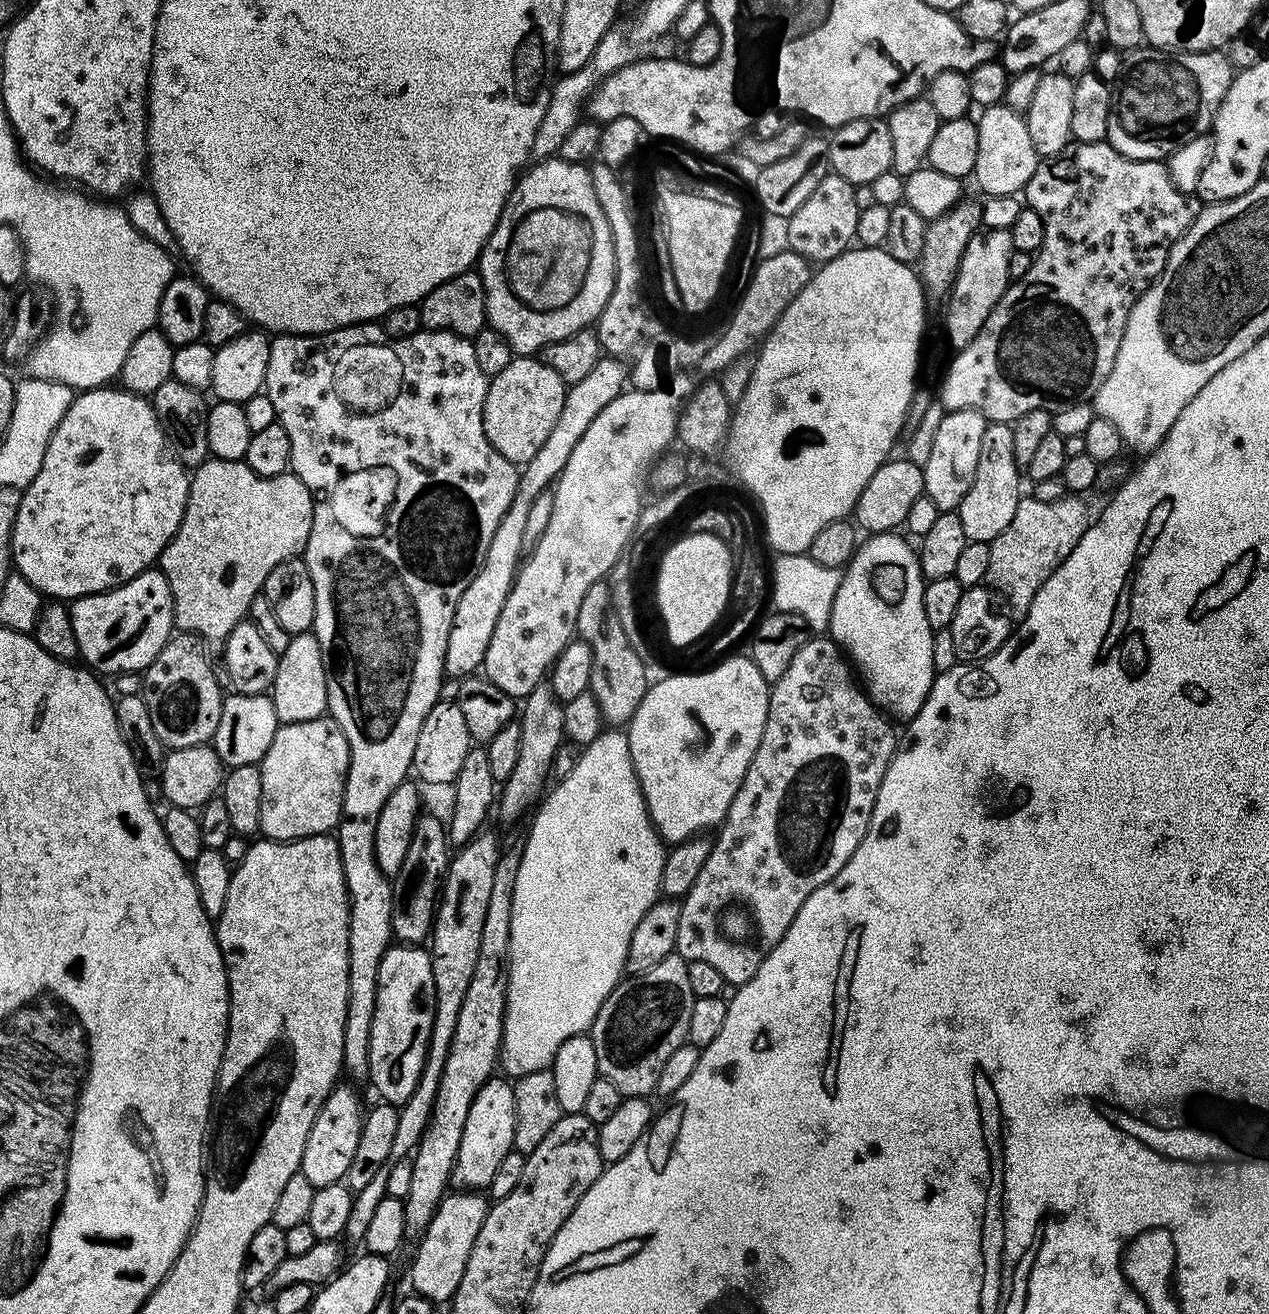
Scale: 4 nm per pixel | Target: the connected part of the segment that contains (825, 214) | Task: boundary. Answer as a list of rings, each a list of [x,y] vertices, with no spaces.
[[[830,174],[818,182],[818,190],[802,202],[794,215],[787,217],[788,244],[793,252],[802,254],[810,262],[817,265],[825,264],[828,260],[838,258],[847,252],[853,241],[856,240],[860,207],[856,201],[856,185],[846,182],[846,178]]]

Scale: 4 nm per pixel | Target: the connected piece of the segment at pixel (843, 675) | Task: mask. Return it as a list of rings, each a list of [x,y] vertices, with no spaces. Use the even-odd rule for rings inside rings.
[[[816,634],[801,646],[786,670],[783,671],[782,676],[771,685],[768,694],[766,726],[762,730],[762,742],[758,742],[758,750],[746,770],[746,778],[734,798],[734,802],[730,802],[728,817],[724,819],[723,824],[719,825],[718,831],[715,833],[717,836],[714,836],[712,840],[710,858],[706,858],[706,866],[702,866],[702,874],[698,874],[694,886],[690,886],[690,890],[682,897],[680,917],[678,918],[678,942],[676,943],[676,952],[679,955],[687,961],[701,960],[707,962],[709,966],[715,966],[718,974],[722,974],[724,981],[737,985],[750,982],[750,978],[754,978],[754,974],[758,974],[758,966],[762,957],[768,956],[770,950],[774,950],[774,946],[778,946],[778,942],[786,934],[790,922],[794,922],[802,902],[806,902],[806,898],[810,898],[810,894],[814,894],[816,888],[820,888],[835,878],[838,870],[842,870],[842,866],[846,866],[846,862],[852,857],[854,850],[858,850],[862,838],[868,832],[874,802],[878,798],[878,790],[882,786],[882,778],[886,774],[888,763],[898,751],[898,736],[892,733],[892,728],[888,723],[890,723],[889,717],[869,700],[868,693],[858,683],[845,653],[836,641],[827,635]],[[730,914],[744,916],[746,932],[742,936],[730,934],[726,930],[726,918]],[[759,932],[760,952],[751,944]]]

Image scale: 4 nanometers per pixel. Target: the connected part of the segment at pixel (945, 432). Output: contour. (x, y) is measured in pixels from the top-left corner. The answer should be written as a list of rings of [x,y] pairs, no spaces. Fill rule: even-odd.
[[[958,410],[945,412],[938,426],[938,434],[934,434],[934,446],[930,446],[930,458],[926,458],[924,467],[924,493],[938,506],[942,512],[954,512],[959,509],[962,498],[966,498],[966,490],[974,486],[974,470],[978,470],[978,449],[982,446],[982,434],[986,434],[989,421],[980,412],[974,410]]]

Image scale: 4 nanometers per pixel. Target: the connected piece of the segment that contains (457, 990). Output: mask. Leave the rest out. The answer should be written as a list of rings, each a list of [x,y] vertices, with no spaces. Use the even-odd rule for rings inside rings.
[[[481,830],[459,849],[460,852],[451,857],[448,871],[442,879],[442,887],[438,893],[438,903],[435,905],[435,919],[430,933],[430,951],[432,953],[432,969],[434,970],[434,1026],[431,1028],[431,1038],[428,1043],[426,1062],[419,1076],[418,1086],[414,1094],[398,1110],[399,1118],[394,1137],[391,1139],[390,1151],[386,1161],[362,1186],[354,1196],[350,1218],[344,1227],[347,1239],[363,1241],[366,1225],[374,1214],[378,1202],[388,1195],[386,1181],[395,1163],[407,1159],[420,1144],[429,1118],[432,1116],[433,1104],[436,1101],[438,1086],[441,1082],[442,1070],[449,1056],[450,1042],[453,1040],[454,1028],[457,1026],[458,1010],[462,1009],[466,990],[470,987],[474,968],[478,963],[479,946],[482,943],[482,930],[485,925],[488,903],[494,891],[494,874],[502,855],[502,848],[496,841],[496,836],[489,830]]]

